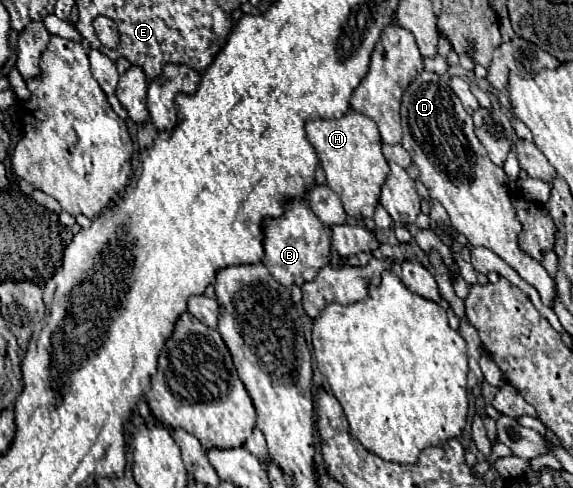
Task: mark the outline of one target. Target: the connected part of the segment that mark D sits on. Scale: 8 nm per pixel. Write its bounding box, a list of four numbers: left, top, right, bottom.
[400,71,556,305]

